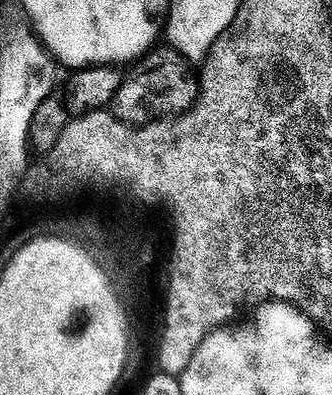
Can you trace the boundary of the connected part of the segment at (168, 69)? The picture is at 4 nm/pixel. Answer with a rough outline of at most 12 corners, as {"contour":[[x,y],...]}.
{"contour":[[155,50],[112,104],[119,117],[161,121],[194,108],[195,64]]}

